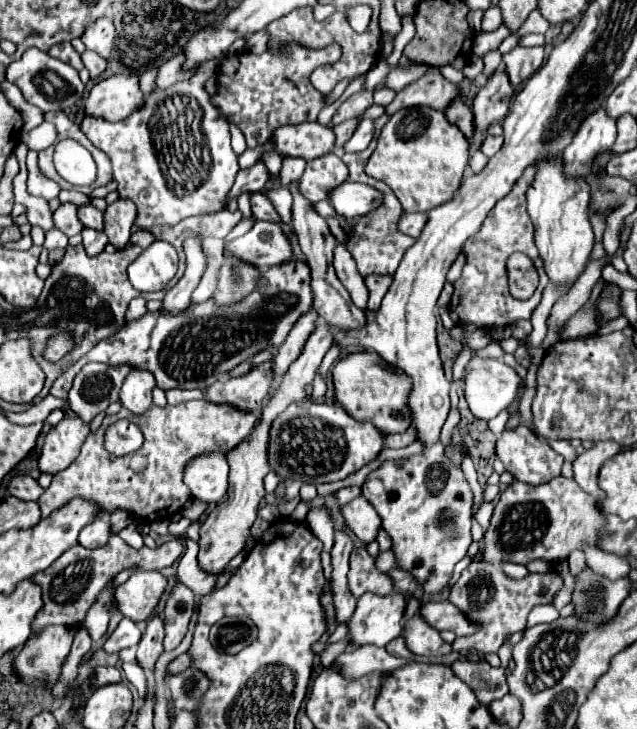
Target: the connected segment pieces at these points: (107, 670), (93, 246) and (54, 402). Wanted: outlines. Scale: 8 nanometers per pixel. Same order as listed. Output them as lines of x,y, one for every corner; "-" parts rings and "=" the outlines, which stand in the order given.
97,667
93,677
91,677
91,685
93,687
103,687
103,685
113,685
113,683
121,683
121,673
115,667
=
85,227
83,233
81,233
81,237
83,237
83,247
85,247
85,253
87,255
97,257
99,253
103,253
103,249
107,245
107,235
105,233
=
51,393
45,397
45,399
41,399
39,403
35,403
35,405
31,405
27,411
23,411
23,413
3,413
9,421
13,421
13,423
21,423
21,425
27,425
27,423
35,423
35,421
45,421
47,419
47,415
53,411
53,409
63,409
65,407
65,399
59,399
59,397
53,397

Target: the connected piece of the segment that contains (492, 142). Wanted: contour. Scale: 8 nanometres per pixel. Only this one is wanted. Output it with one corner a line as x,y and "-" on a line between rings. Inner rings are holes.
485,135
483,137
483,145
481,145
481,151
487,155
487,157
493,157
503,145
503,137
497,137
497,135

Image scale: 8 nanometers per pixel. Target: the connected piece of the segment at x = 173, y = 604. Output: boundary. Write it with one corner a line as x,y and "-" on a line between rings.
179,583
171,591
171,595
167,599
167,607
165,607
165,617
163,617
165,651
173,651
183,641
191,615
193,615
193,591
189,587
185,587
183,583

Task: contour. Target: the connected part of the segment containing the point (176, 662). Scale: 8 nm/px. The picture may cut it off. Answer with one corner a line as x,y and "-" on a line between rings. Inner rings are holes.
183,653
183,655
175,657
175,659
173,659
173,661
167,665
167,673
179,673
179,671
187,669
191,663
193,663
191,655
189,655
189,653

